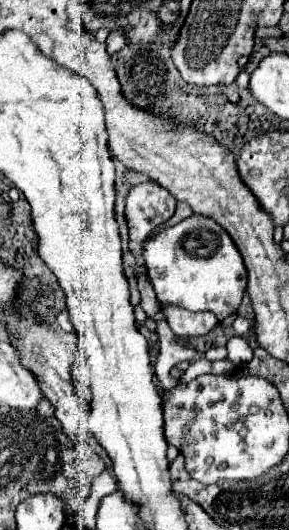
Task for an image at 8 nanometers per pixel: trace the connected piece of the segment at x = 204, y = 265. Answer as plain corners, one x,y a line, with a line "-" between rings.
194,213
184,221
180,221
178,225
160,231
146,243
144,261
148,267
148,277
154,285
160,303
182,305
188,311
212,311
218,317
218,321
238,311
246,289
246,267
232,237
226,233
226,229
218,227
214,219

